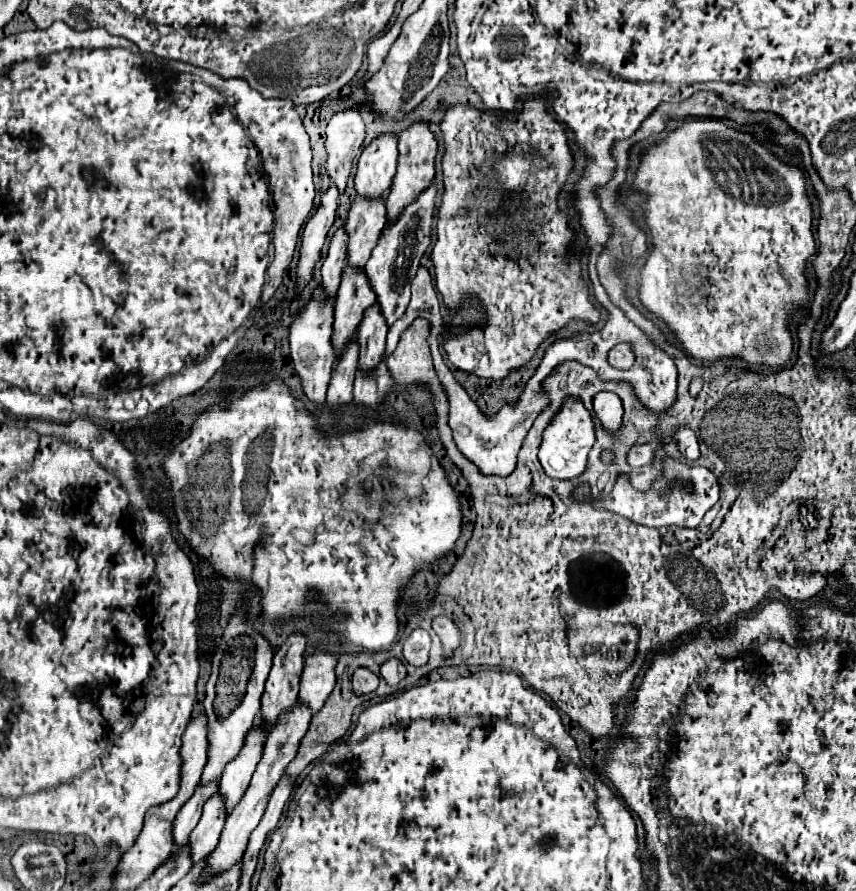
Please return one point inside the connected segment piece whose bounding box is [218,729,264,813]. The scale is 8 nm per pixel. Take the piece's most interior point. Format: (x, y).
(234, 781)

